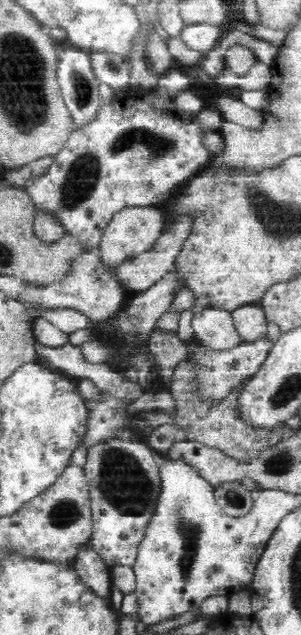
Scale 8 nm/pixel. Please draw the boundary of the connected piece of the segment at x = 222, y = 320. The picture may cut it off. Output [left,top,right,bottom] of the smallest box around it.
[192,308,246,352]

